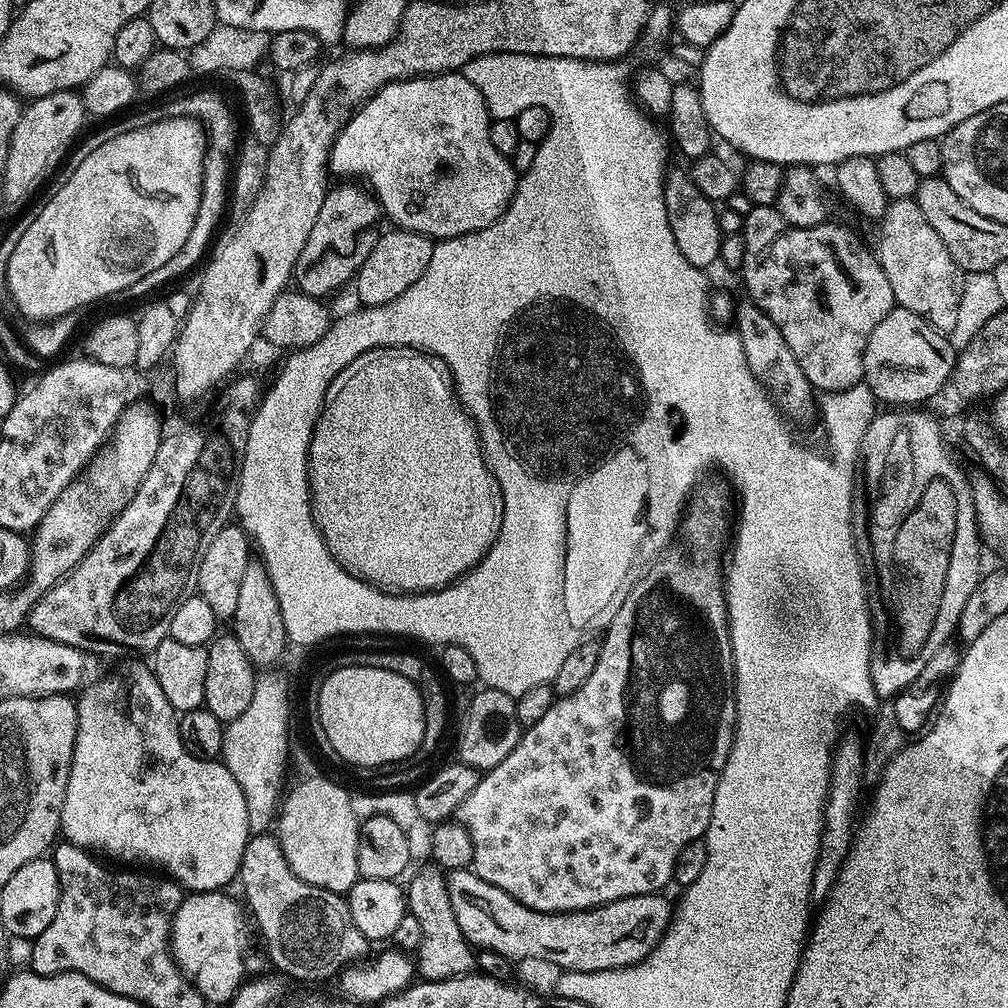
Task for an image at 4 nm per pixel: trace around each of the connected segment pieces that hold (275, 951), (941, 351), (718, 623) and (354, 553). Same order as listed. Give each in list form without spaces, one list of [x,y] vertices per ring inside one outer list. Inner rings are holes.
[[[256,834],[244,845],[244,853],[240,859],[238,884],[244,887],[244,896],[256,915],[256,924],[260,927],[260,936],[268,947],[268,956],[272,964],[280,972],[293,976],[296,980],[328,980],[331,976],[339,977],[349,966],[355,965],[370,948],[370,941],[354,926],[354,918],[350,918],[347,899],[339,892],[331,892],[325,888],[314,886],[310,882],[302,882],[288,868],[279,841],[270,834]]]
[[[893,307],[866,342],[863,383],[872,389],[877,401],[888,406],[920,406],[931,401],[952,373],[957,353],[947,335],[939,332],[918,314]],[[923,402],[923,404],[922,404]]]
[[[704,492],[692,506],[687,507],[682,530],[684,526],[684,536],[692,547],[692,561],[689,564],[684,560],[677,564],[653,563],[640,576],[629,596],[619,601],[620,609],[604,636],[604,645],[599,645],[596,653],[594,674],[586,678],[578,691],[559,697],[550,710],[546,710],[542,722],[527,729],[508,757],[497,768],[487,769],[466,802],[462,802],[458,823],[472,841],[472,868],[476,875],[535,912],[583,912],[586,908],[596,908],[599,904],[609,904],[622,898],[659,893],[672,880],[672,871],[682,846],[701,839],[707,833],[714,810],[714,794],[720,773],[724,771],[724,763],[728,761],[736,723],[734,704],[730,699],[733,663],[731,634],[728,633],[726,580],[719,560],[720,547],[724,544],[722,526],[726,516],[723,500],[720,494],[715,496],[712,492]]]
[[[372,352],[364,360],[356,360],[340,380],[330,382],[324,395],[324,405],[316,417],[316,427],[312,429],[312,440],[308,443],[308,491],[312,506],[312,518],[316,529],[324,539],[328,552],[336,563],[350,576],[357,576],[374,588],[393,594],[427,594],[437,591],[472,571],[483,556],[488,554],[497,536],[500,535],[500,517],[504,498],[485,459],[471,416],[464,411],[464,405],[449,380],[439,375],[439,369],[432,368],[428,360],[412,356],[412,352]]]

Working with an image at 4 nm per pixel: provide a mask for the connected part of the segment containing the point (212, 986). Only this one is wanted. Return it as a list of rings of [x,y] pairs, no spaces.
[[[217,890],[185,895],[170,916],[170,955],[179,975],[185,981],[188,979],[196,987],[197,994],[212,1004],[227,1005],[242,983],[242,930],[236,926],[236,916],[240,912],[241,905],[232,896],[220,900],[220,890]]]

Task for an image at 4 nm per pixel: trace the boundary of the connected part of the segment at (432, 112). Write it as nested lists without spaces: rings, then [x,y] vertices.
[[[459,71],[434,76],[413,76],[411,80],[399,80],[385,84],[369,100],[365,100],[362,106],[357,107],[344,127],[340,129],[340,133],[336,135],[330,157],[331,171],[333,168],[340,176],[365,176],[372,183],[373,190],[371,189],[371,191],[378,201],[383,215],[385,217],[388,215],[393,220],[391,223],[395,227],[404,228],[407,232],[417,232],[439,242],[482,230],[504,215],[504,211],[508,209],[513,196],[516,195],[516,185],[518,183],[518,174],[512,168],[511,159],[498,154],[498,150],[494,150],[494,145],[490,143],[490,134],[488,133],[490,115],[488,116],[488,108],[484,104],[487,104],[486,97],[482,95],[480,89],[474,87]]]

